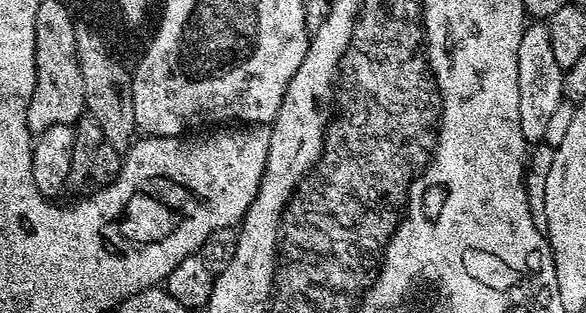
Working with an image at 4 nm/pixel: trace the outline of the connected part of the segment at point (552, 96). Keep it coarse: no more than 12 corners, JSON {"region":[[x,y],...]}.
{"region":[[547,22],[518,44],[518,125],[541,142],[565,102]]}

